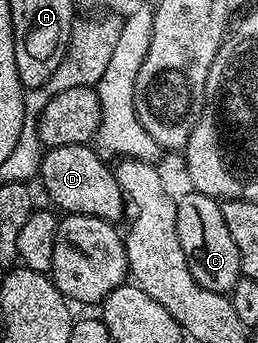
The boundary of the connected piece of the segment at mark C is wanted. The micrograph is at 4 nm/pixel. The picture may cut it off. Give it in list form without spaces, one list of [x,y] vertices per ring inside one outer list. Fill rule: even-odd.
[[[188,190],[184,197],[176,200],[176,225],[178,242],[182,242],[194,282],[206,290],[228,294],[241,280],[242,273],[238,246],[234,246],[234,238],[230,238],[230,229],[226,226],[226,218],[222,218],[220,205],[221,201],[214,196]]]

